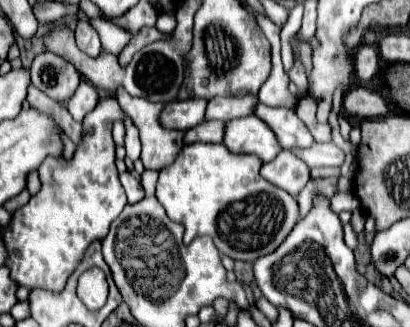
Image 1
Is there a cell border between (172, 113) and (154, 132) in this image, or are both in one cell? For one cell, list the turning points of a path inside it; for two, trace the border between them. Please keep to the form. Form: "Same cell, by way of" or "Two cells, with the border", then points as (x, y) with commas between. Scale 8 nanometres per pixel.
Two cells, with the border (164, 104), (164, 108), (162, 109), (162, 112), (159, 116), (160, 125), (162, 125), (162, 127), (165, 127), (166, 129), (180, 130), (184, 132)

